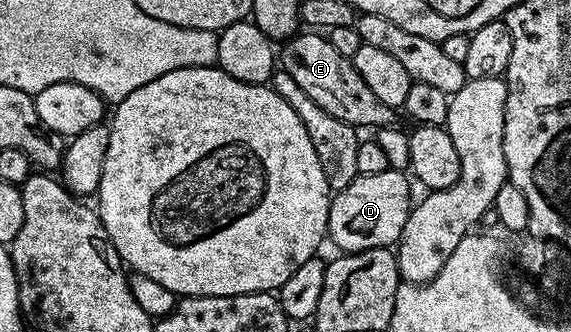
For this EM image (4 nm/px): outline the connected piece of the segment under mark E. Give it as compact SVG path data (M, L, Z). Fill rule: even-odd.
M304 32L288 39L279 50L279 66L295 79L295 84L310 96L311 100L323 108L325 112L351 124L358 130L394 125L394 107L383 104L376 99L375 92L363 81L363 76L355 71L352 59L340 55L330 44L328 37L317 32Z

